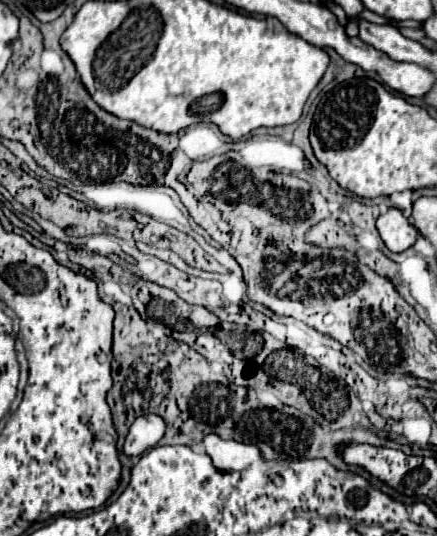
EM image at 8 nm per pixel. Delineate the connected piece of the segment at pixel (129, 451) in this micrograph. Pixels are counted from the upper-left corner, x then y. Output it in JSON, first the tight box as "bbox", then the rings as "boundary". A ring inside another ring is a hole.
{"bbox":[123,414,165,456],"boundary":[[[155,414],[139,416],[131,424],[129,434],[123,442],[123,454],[125,456],[141,456],[145,450],[153,448],[161,440],[163,434],[165,434],[165,424],[159,416],[155,416]]]}

